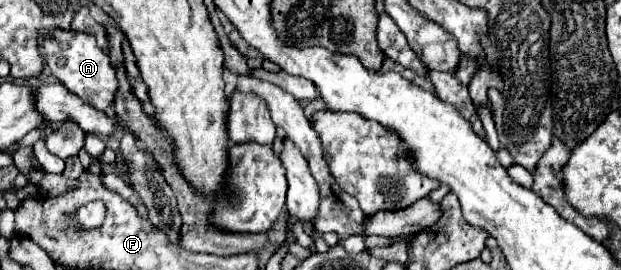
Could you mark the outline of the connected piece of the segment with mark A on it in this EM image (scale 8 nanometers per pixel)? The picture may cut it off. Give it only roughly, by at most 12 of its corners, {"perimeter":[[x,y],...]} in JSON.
{"perimeter":[[54,28],[42,38],[50,72],[100,110],[116,76],[92,34]]}

